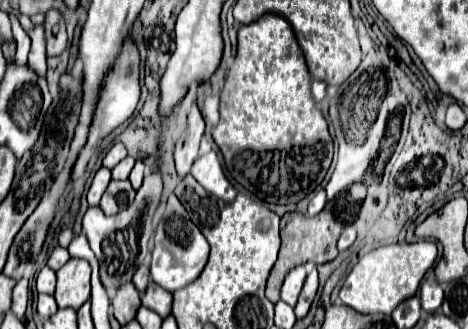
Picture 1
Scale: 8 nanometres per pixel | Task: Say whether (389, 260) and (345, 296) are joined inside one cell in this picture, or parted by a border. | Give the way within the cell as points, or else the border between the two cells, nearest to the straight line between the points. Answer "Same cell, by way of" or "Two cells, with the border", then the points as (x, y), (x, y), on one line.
Same cell, by way of (371, 285)

